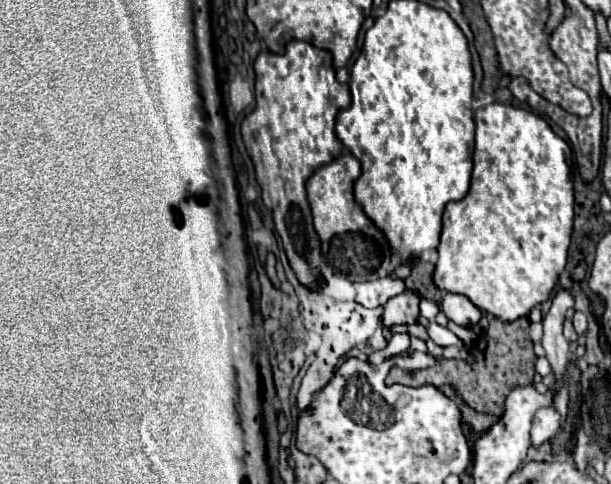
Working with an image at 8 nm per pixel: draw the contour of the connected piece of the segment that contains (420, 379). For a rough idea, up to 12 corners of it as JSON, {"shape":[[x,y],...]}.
{"shape":[[490,319],[482,359],[390,369],[386,385],[452,385],[474,409],[502,415],[506,393],[530,385],[530,321]]}

